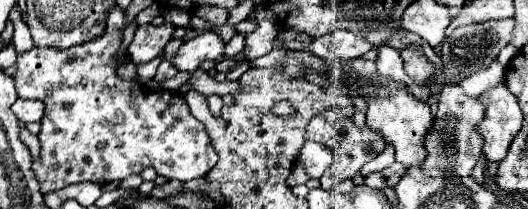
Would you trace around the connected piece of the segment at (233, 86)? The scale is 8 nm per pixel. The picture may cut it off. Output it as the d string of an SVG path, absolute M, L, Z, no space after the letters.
M197 69L197 71L193 71L191 73L191 77L189 77L189 87L193 89L193 91L199 91L199 93L203 93L203 95L227 95L227 93L237 93L239 91L239 83L237 81L223 81L223 83L219 83L219 81L215 81L207 71L203 71L203 69Z

